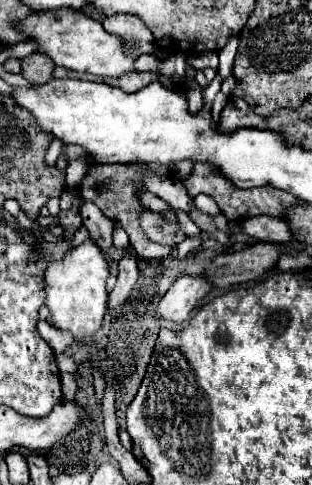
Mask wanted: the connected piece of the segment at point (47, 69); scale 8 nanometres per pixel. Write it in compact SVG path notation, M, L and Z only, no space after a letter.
M31 54L21 60L21 76L31 84L47 84L53 78L53 70L53 60L43 54Z

